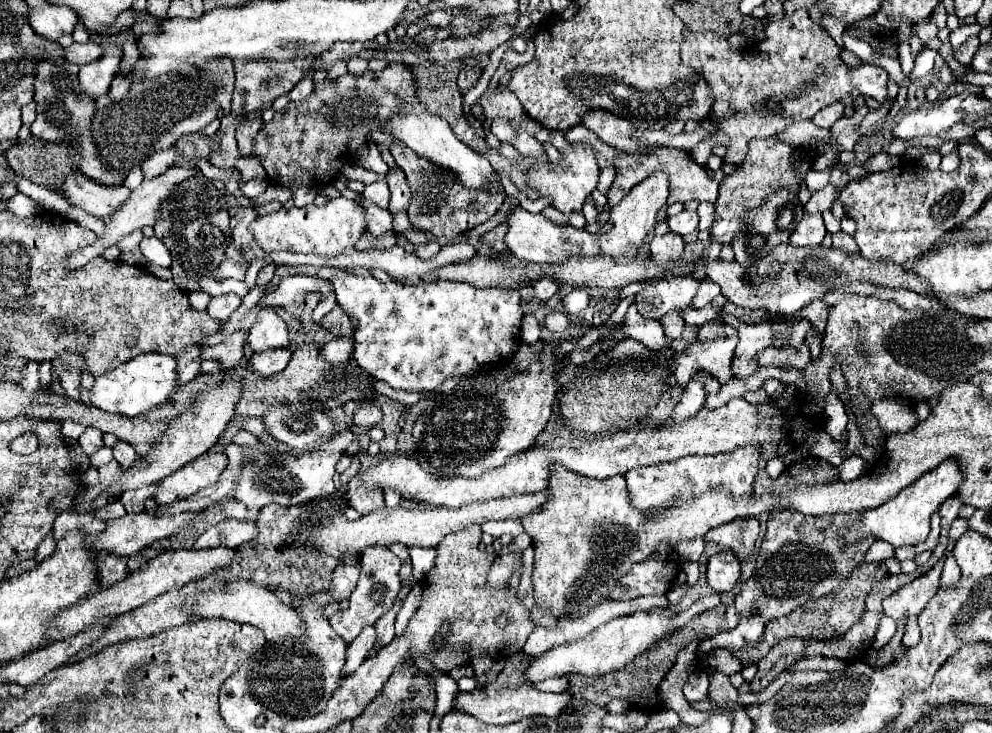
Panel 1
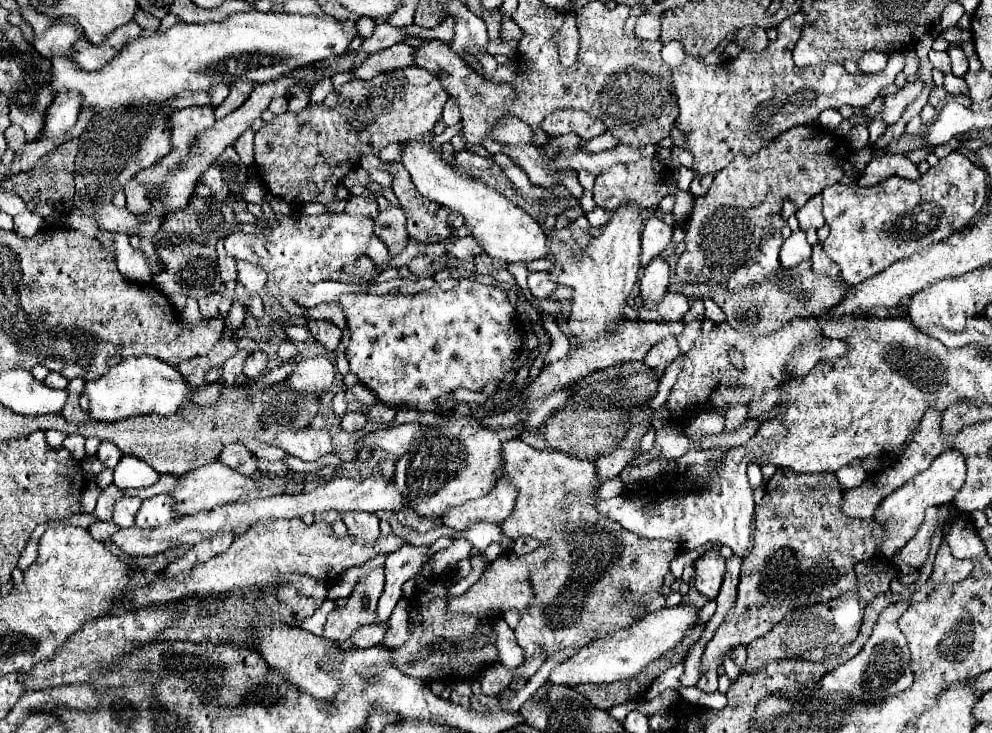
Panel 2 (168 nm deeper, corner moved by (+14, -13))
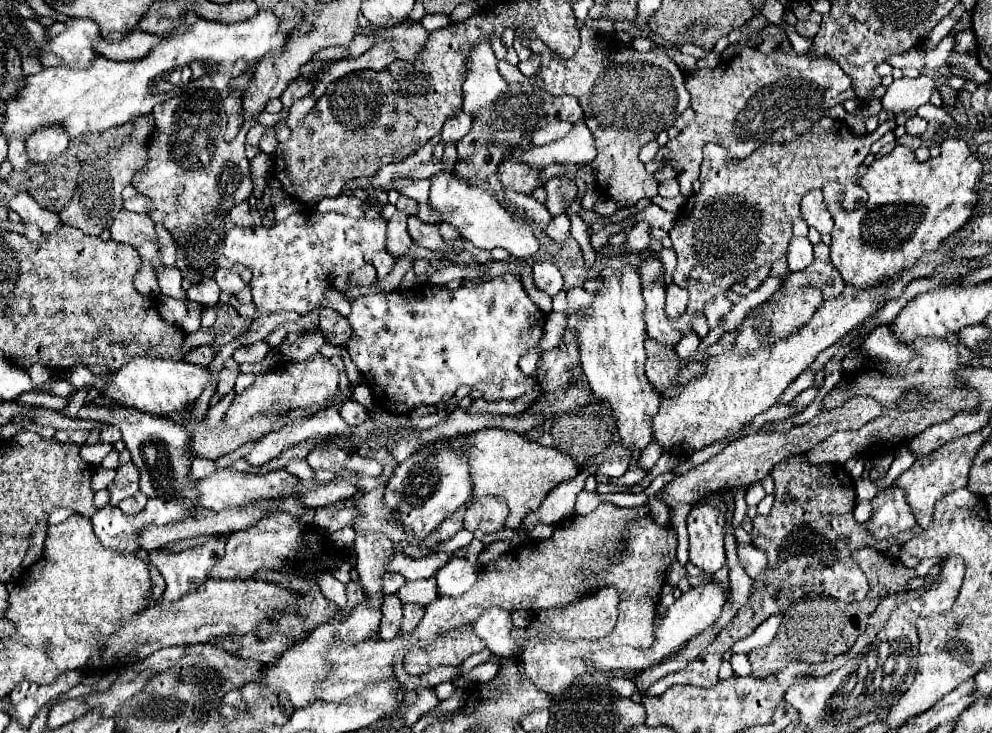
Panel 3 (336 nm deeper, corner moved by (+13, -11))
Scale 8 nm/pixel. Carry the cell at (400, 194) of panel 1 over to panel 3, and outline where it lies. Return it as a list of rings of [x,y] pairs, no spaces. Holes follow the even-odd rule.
[[[397,210],[393,214],[393,218],[387,222],[387,252],[393,258],[399,258],[403,254],[407,254],[409,246],[413,244],[409,232],[407,232],[407,214]]]

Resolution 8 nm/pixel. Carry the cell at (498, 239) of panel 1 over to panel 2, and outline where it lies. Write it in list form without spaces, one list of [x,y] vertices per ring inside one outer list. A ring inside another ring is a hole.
[[[472,236],[454,238],[450,244],[444,242],[444,246],[446,246],[446,254],[448,254],[448,256],[454,256],[454,258],[458,258],[458,260],[464,260],[464,258],[468,258],[468,256],[478,256],[478,254],[482,254],[480,244],[478,244]]]

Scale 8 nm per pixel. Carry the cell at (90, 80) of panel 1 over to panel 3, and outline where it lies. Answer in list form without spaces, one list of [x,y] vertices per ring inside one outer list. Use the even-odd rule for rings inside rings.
[[[49,124],[45,128],[39,128],[39,132],[33,132],[25,144],[29,162],[49,162],[67,148],[69,134],[65,132],[65,128],[61,128],[61,124]]]

